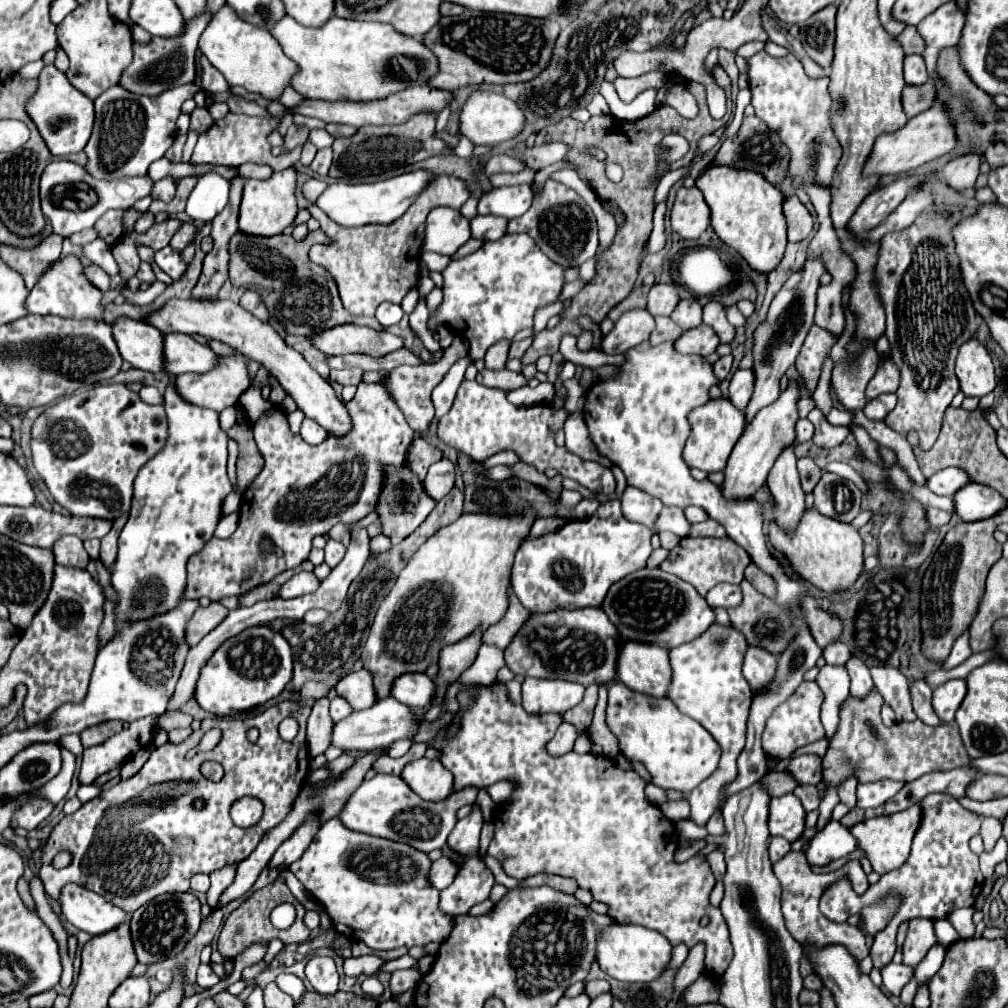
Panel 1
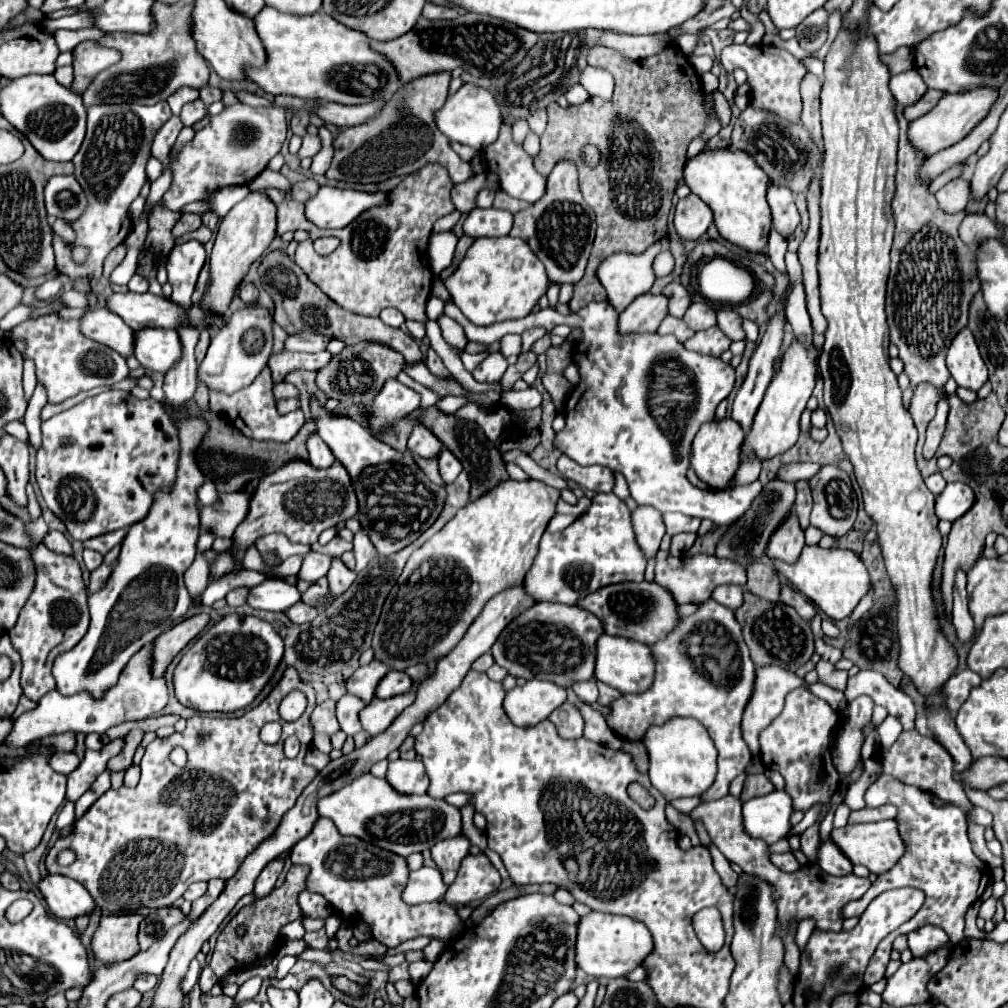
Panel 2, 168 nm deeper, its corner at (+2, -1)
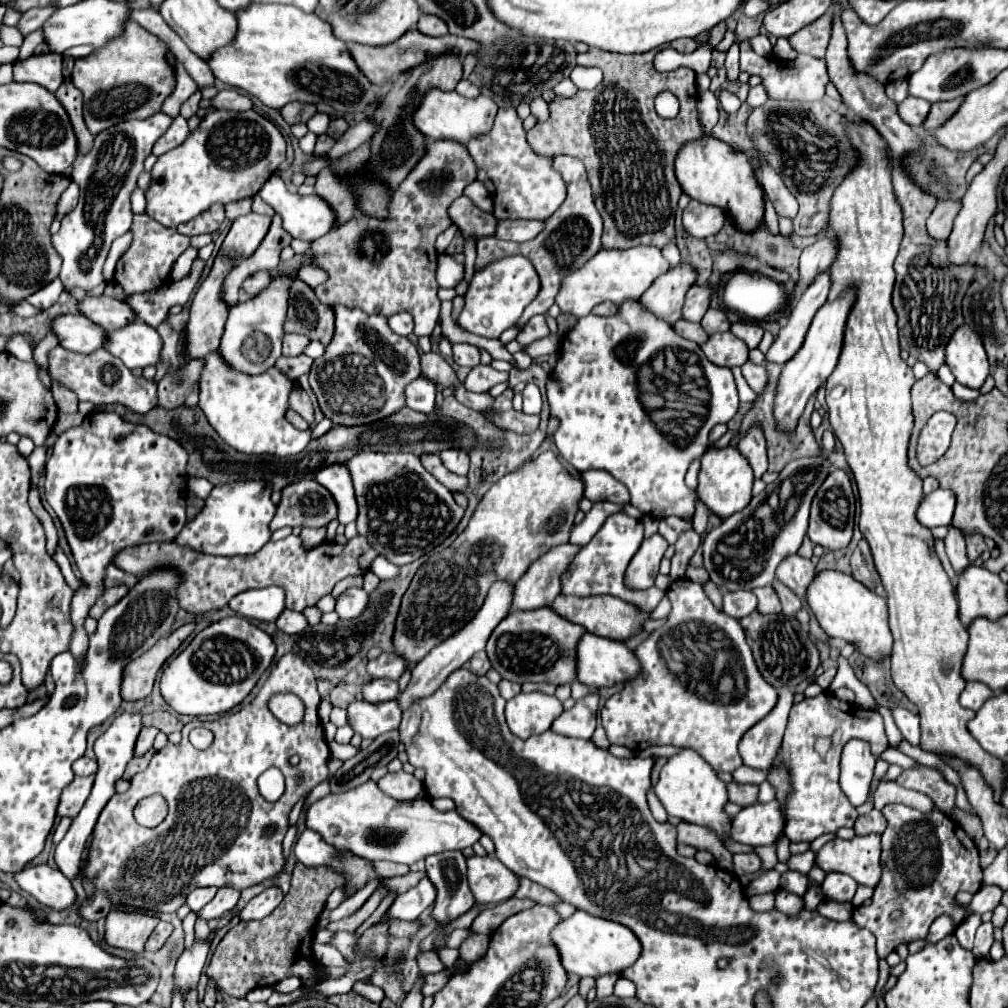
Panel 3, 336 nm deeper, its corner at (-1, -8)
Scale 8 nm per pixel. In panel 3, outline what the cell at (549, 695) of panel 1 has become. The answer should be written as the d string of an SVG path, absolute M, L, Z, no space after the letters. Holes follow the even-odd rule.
M519 693L507 701L505 717L511 733L519 739L545 733L561 715L563 707L557 697L545 693Z

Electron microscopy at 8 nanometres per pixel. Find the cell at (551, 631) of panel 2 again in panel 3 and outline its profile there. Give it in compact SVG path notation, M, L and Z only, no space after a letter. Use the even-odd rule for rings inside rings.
M549 607L537 611L515 611L509 613L493 631L487 641L487 657L499 675L513 683L551 683L563 685L575 679L575 649L577 641L585 633L563 617L555 615Z

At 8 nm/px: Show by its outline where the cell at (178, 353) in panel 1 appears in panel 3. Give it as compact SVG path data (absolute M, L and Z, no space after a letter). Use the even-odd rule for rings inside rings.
M133 321L117 331L107 331L103 349L119 357L125 363L125 367L143 369L159 361L161 337L153 327L141 321Z

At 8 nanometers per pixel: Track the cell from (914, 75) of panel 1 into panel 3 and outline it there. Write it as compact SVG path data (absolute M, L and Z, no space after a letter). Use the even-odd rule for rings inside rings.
M907 97L903 103L899 103L897 111L899 111L899 117L911 125L911 127L921 127L921 123L927 119L929 115L929 109L931 109L931 103L927 101L921 101L921 99L915 99L915 97Z

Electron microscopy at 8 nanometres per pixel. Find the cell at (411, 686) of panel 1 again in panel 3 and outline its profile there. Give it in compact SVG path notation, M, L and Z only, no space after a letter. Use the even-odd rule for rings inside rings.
M373 679L363 685L363 699L369 703L381 703L381 701L391 701L399 693L397 681L391 679Z

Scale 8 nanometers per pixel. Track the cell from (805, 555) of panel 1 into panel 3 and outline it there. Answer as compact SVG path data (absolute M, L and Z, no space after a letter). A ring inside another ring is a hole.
M839 571L819 573L807 589L807 603L817 617L821 629L829 637L843 639L855 645L863 655L883 661L891 653L891 631L887 625L887 603L883 597L869 591L863 583L855 581L851 575Z

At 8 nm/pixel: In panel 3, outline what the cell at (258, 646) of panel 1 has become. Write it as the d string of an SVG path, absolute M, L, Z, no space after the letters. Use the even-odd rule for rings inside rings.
M227 617L199 631L161 675L163 699L181 715L217 715L239 705L275 657L273 639L243 617Z

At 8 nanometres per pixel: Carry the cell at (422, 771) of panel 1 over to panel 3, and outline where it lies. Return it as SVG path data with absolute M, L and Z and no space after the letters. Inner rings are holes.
M405 771L387 773L385 777L381 777L377 781L377 785L389 797L393 797L393 799L407 799L407 801L415 799L421 793L421 789L423 789L421 781L417 781L413 775L409 775Z

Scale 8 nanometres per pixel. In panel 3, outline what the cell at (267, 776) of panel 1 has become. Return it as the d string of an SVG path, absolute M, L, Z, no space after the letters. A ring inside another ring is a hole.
M287 653L275 663L265 685L259 689L255 699L249 705L245 705L245 709L239 709L235 713L223 715L213 721L187 723L183 727L183 733L181 733L183 739L179 745L167 743L161 751L157 751L153 755L147 771L131 777L131 781L129 781L131 787L127 793L113 795L109 799L109 803L101 811L99 821L93 831L93 845L89 851L87 867L85 867L85 871L81 871L77 881L83 881L83 877L89 877L93 881L93 885L105 887L109 891L115 907L135 907L139 911L143 909L143 911L175 913L185 903L189 891L193 891L197 887L215 885L215 887L233 887L233 889L241 891L241 889L257 885L257 883L273 877L275 873L279 873L283 869L281 841L287 833L289 811L299 801L299 797L303 797L317 783L321 783L323 779L329 777L329 771L327 771L329 747L325 741L321 719L317 715L317 705L319 705L319 693L317 693L313 671L307 667L307 663L301 657ZM279 691L295 693L295 695L299 695L299 699L303 699L305 715L299 725L285 725L277 717L273 717L271 711L267 709L269 697ZM193 727L207 727L215 735L215 741L209 749L197 751L189 743L189 731ZM291 755L301 757L301 763L297 767L289 765ZM269 767L277 767L285 775L285 793L275 803L265 801L257 789L257 777L263 771L267 771ZM155 793L159 793L167 799L169 813L161 825L157 825L155 829L147 829L135 821L133 807L143 797L155 795ZM267 827L277 827L277 831L271 833L269 837L265 837L263 831ZM155 889L157 889L157 895L161 897L157 907L153 907L157 901L149 901L149 895Z

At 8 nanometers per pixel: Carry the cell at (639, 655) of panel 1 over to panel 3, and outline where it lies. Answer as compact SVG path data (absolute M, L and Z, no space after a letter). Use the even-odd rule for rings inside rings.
M585 633L581 643L577 643L577 681L587 685L589 689L613 687L617 683L625 683L639 673L639 661L633 651L629 651L621 641L601 639L599 635Z

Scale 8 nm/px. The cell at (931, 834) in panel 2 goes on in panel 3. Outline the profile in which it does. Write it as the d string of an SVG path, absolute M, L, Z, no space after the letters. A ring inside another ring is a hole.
M887 805L883 809L883 815L887 819L887 829L883 831L883 839L881 839L883 875L875 887L871 905L867 905L865 909L853 911L853 921L859 927L869 929L875 935L879 957L887 957L901 943L925 939L925 935L929 931L929 923L933 923L943 913L953 915L955 909L959 909L957 901L955 901L955 893L957 891L977 893L981 887L981 879L983 879L983 871L979 867L979 851L977 851L975 843L945 813L941 813L937 809L931 813L921 813L907 805ZM895 911L901 913L897 919L893 919L893 915L891 915Z

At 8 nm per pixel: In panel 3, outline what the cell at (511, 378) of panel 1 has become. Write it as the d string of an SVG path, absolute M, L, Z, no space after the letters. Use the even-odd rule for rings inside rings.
M477 365L469 371L467 379L463 381L465 389L467 391L473 391L473 393L487 393L493 385L497 383L503 383L509 379L509 373L501 373L501 371L495 371L493 367L487 367L487 365Z

